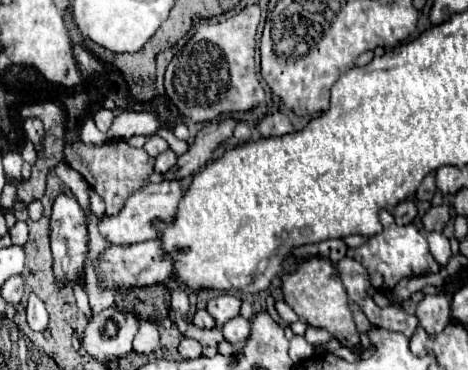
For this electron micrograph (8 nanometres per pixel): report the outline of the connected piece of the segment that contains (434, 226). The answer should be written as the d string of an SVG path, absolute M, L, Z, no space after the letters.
M446 203L438 207L430 207L430 211L422 217L426 231L442 231L448 221L450 221L450 207Z

